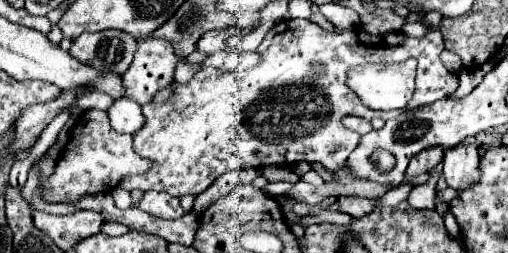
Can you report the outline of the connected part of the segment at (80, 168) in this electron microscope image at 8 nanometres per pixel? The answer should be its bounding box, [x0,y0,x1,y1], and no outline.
[47,111,151,203]

